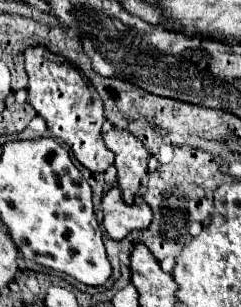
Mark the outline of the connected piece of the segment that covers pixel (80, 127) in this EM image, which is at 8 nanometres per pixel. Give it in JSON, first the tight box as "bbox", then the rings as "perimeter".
{"bbox":[23,47,115,173],"perimeter":[[[27,47],[23,53],[25,71],[29,75],[29,103],[41,115],[49,131],[71,147],[77,161],[93,173],[103,173],[115,163],[115,155],[105,147],[101,137],[103,99],[93,91],[91,83],[61,55],[45,47]]]}

